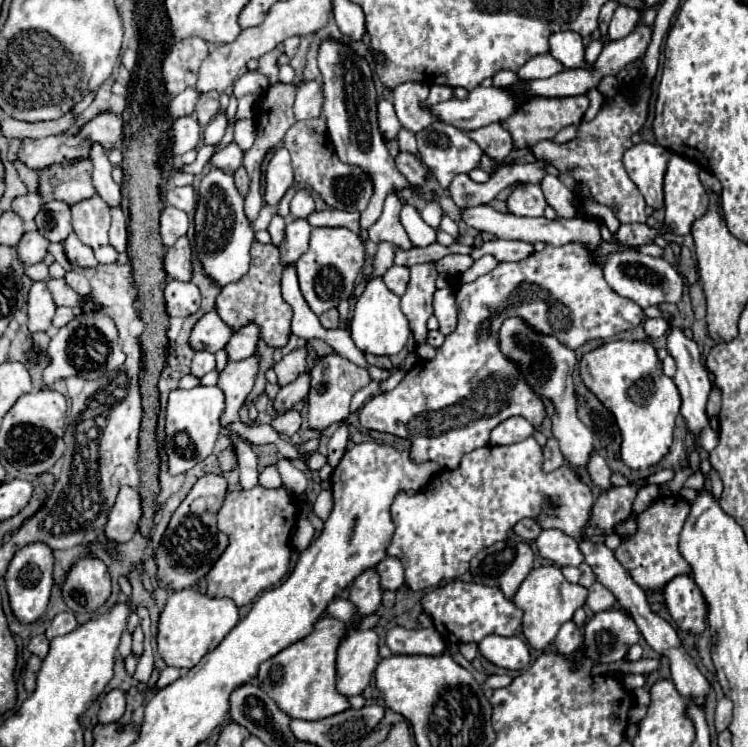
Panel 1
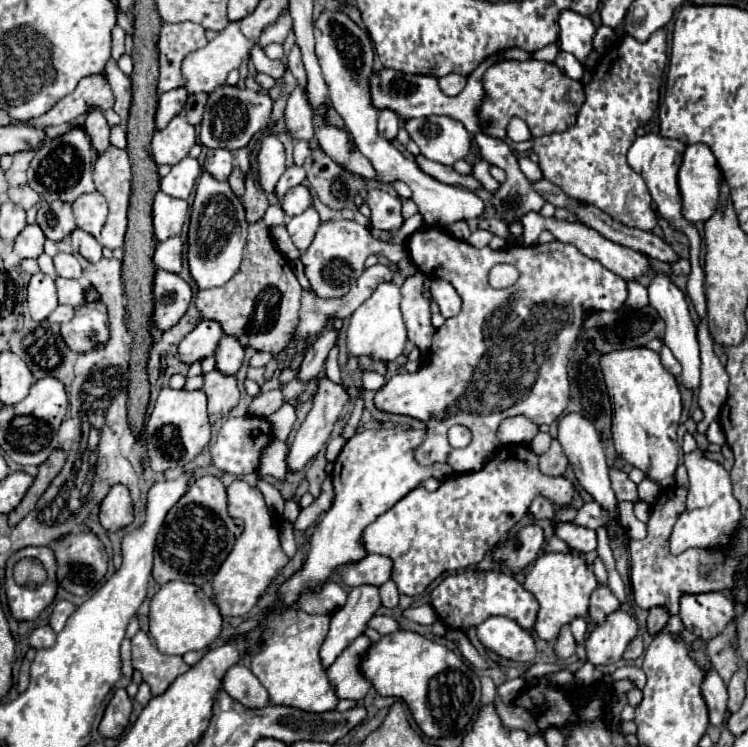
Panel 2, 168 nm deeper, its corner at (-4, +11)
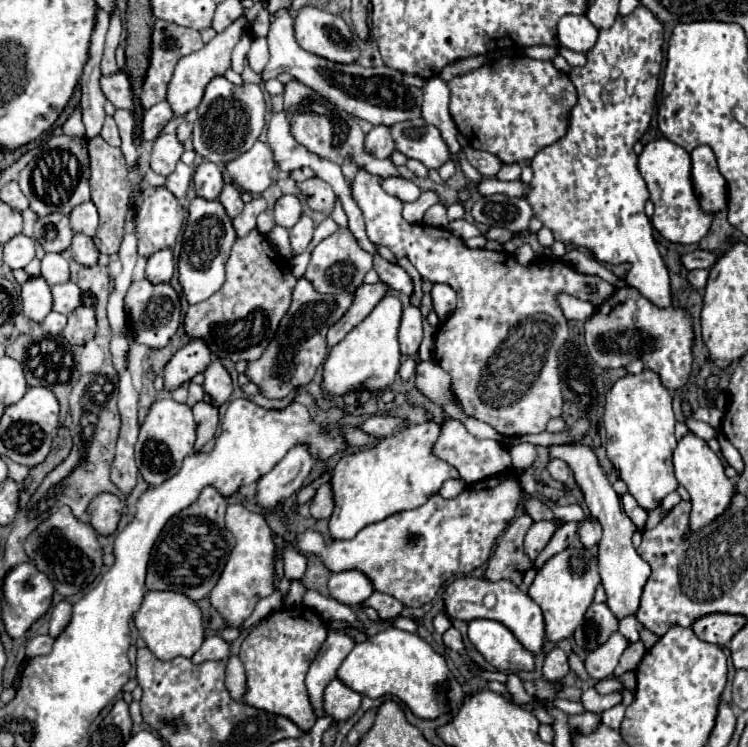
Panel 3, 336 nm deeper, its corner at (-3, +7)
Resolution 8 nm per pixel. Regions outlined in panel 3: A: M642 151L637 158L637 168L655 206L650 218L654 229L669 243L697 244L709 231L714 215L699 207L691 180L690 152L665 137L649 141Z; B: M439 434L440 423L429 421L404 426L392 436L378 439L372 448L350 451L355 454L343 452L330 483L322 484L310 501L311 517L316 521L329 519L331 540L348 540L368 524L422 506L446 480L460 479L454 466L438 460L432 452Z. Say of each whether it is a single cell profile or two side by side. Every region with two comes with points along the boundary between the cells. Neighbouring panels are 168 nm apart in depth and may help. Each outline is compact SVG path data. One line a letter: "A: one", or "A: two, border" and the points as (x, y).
A: one
B: two, border (330, 483), (334, 507), (332, 513), (327, 518)

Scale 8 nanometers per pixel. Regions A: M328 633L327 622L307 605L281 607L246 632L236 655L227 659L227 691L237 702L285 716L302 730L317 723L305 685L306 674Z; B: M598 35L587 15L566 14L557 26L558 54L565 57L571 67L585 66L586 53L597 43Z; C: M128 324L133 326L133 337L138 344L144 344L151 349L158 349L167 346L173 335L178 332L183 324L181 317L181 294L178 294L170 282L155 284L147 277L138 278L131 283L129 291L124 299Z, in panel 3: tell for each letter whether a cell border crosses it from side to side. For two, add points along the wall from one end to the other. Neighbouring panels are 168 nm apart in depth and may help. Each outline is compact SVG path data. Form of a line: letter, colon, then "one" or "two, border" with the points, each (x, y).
A: two, border (237, 654), (246, 675), (244, 701)
B: two, border (559, 46), (572, 49), (585, 54)
C: one

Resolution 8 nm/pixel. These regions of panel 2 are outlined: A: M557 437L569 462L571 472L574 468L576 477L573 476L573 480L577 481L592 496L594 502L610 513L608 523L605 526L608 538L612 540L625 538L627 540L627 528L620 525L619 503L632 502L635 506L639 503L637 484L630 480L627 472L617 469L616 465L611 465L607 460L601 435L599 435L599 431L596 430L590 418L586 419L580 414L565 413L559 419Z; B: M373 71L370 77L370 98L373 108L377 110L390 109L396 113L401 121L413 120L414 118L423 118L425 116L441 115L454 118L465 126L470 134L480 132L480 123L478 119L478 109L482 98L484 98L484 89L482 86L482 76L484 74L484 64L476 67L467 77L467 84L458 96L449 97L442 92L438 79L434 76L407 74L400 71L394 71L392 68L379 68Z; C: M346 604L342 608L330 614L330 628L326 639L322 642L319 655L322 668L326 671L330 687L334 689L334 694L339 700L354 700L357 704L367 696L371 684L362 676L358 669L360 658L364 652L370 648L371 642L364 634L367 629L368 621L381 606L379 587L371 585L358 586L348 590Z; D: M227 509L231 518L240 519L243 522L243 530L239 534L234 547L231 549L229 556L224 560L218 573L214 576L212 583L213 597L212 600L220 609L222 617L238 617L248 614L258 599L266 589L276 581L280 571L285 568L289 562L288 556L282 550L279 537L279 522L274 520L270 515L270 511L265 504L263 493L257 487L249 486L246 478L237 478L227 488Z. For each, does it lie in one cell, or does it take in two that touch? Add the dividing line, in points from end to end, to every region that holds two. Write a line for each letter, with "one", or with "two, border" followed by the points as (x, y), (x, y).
A: two, border (610, 464), (608, 467), (609, 480), (615, 498), (619, 502)
B: one
C: two, border (363, 633), (335, 659), (326, 671)
D: one

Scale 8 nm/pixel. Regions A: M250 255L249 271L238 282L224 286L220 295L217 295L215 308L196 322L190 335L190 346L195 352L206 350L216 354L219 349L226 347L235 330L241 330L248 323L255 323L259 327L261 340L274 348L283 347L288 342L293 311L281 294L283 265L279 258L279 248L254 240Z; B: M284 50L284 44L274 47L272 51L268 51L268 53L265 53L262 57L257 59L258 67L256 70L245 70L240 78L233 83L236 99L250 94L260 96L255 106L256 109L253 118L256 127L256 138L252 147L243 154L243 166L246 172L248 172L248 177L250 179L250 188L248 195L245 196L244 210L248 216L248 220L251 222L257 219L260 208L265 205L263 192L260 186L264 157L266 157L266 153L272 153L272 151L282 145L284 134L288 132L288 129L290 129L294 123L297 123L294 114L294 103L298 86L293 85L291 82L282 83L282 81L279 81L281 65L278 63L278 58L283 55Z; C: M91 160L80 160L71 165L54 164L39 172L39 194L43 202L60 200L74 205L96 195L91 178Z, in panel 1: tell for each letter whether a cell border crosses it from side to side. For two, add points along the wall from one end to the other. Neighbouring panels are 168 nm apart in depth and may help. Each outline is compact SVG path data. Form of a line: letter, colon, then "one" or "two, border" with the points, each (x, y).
A: two, border (214, 309), (223, 320), (234, 330)
B: two, border (254, 70), (267, 80), (267, 87), (260, 96)
C: one

